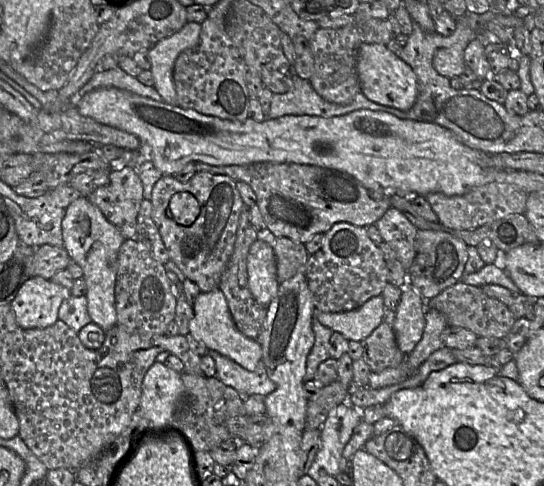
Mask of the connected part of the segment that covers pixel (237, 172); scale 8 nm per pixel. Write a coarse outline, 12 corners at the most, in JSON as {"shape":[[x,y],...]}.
{"shape":[[295,163],[197,172],[248,184],[266,229],[306,244],[391,207],[352,176]]}

